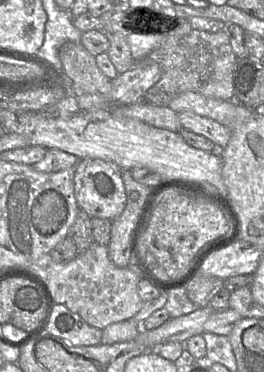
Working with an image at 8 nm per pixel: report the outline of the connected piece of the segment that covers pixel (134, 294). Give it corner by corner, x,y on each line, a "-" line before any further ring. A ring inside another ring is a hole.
96,242
66,264
57,263
50,254
45,254
25,268
43,279
56,304
64,305
100,330
133,318
144,303
137,290
138,276
128,267
117,267
109,258
108,246

